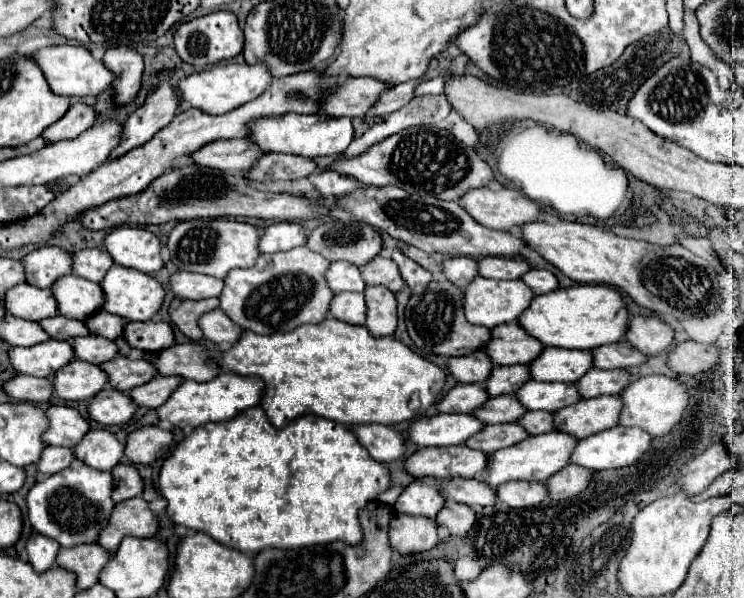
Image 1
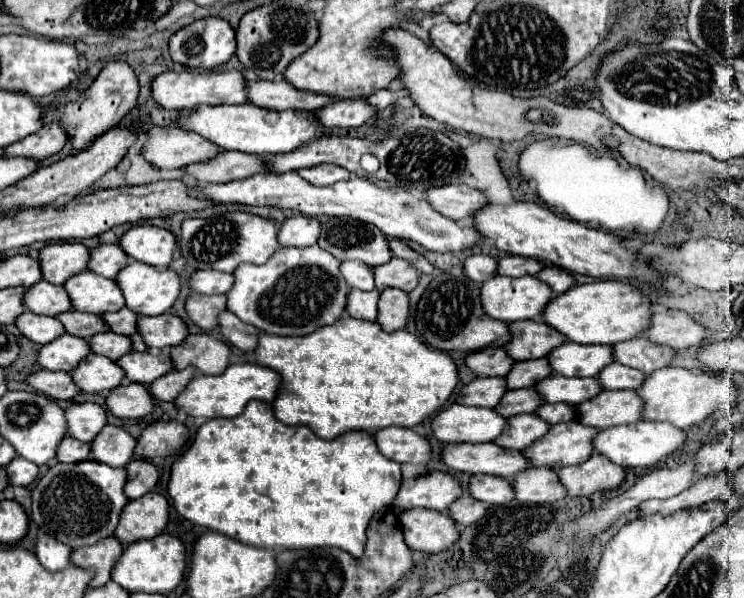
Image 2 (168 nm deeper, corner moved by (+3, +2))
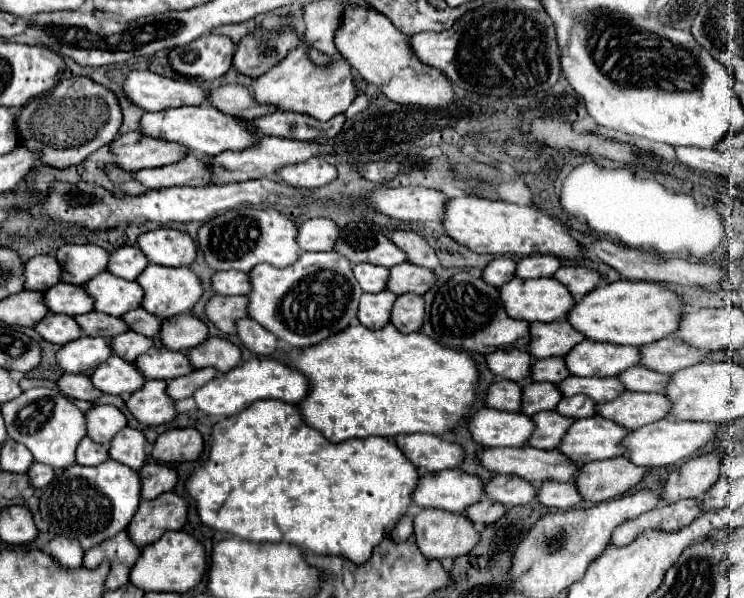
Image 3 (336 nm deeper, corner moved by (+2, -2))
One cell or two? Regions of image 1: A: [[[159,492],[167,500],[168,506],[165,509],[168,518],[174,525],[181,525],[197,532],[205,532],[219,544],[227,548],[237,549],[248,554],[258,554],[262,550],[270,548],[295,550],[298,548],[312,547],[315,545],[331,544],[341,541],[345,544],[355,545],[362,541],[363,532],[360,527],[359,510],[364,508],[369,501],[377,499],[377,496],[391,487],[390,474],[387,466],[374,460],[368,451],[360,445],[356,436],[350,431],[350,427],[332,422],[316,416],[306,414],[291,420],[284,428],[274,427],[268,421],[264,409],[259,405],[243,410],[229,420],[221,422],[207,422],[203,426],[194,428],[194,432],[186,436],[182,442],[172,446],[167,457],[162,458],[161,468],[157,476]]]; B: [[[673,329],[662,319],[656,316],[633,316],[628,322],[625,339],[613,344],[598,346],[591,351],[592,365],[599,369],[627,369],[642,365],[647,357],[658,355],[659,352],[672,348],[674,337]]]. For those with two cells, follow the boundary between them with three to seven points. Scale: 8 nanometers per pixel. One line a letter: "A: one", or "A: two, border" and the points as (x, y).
A: one
B: two, border (625, 338), (635, 348), (646, 357)

